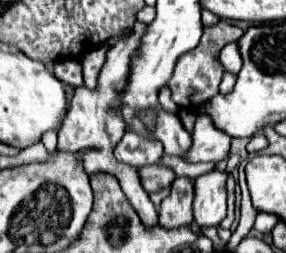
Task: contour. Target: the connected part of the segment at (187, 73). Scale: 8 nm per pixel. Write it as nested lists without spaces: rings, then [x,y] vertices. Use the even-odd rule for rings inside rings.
[[[218,21],[212,27],[204,27],[202,39],[198,43],[196,49],[184,53],[178,63],[176,63],[176,71],[172,75],[172,79],[168,81],[168,87],[172,89],[172,99],[178,107],[198,107],[204,105],[210,97],[214,97],[218,93],[218,85],[222,81],[224,75],[224,67],[218,61],[218,49],[222,49],[226,43],[238,41],[244,35],[244,31],[236,25],[230,25],[226,21]]]

